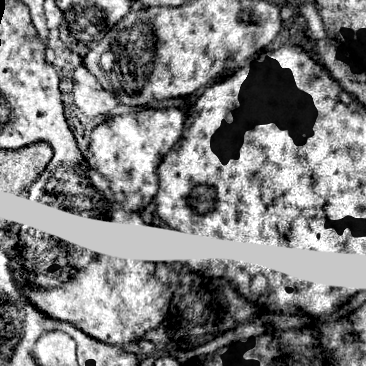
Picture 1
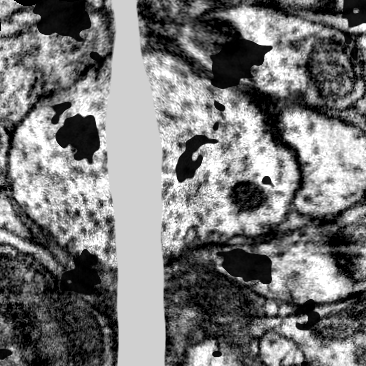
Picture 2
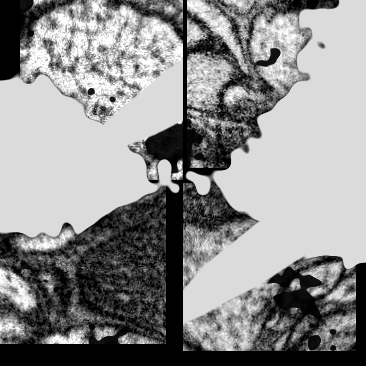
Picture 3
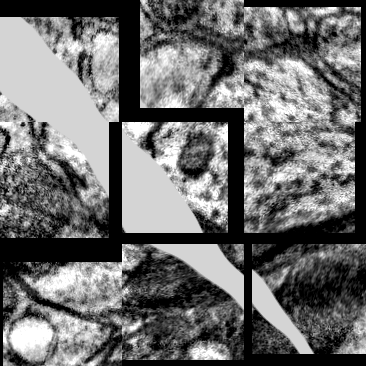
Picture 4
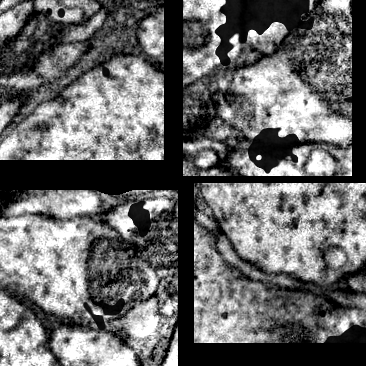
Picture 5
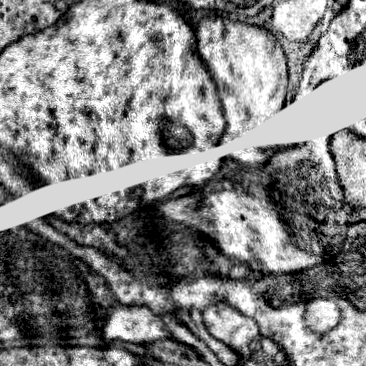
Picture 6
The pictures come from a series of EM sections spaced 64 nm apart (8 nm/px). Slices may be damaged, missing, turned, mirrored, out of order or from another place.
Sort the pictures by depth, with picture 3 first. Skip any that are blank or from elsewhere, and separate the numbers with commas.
3, 2, 6, 4, 1, 5

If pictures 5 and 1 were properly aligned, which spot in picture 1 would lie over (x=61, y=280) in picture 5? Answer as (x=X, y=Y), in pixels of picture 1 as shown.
(x=176, y=66)

